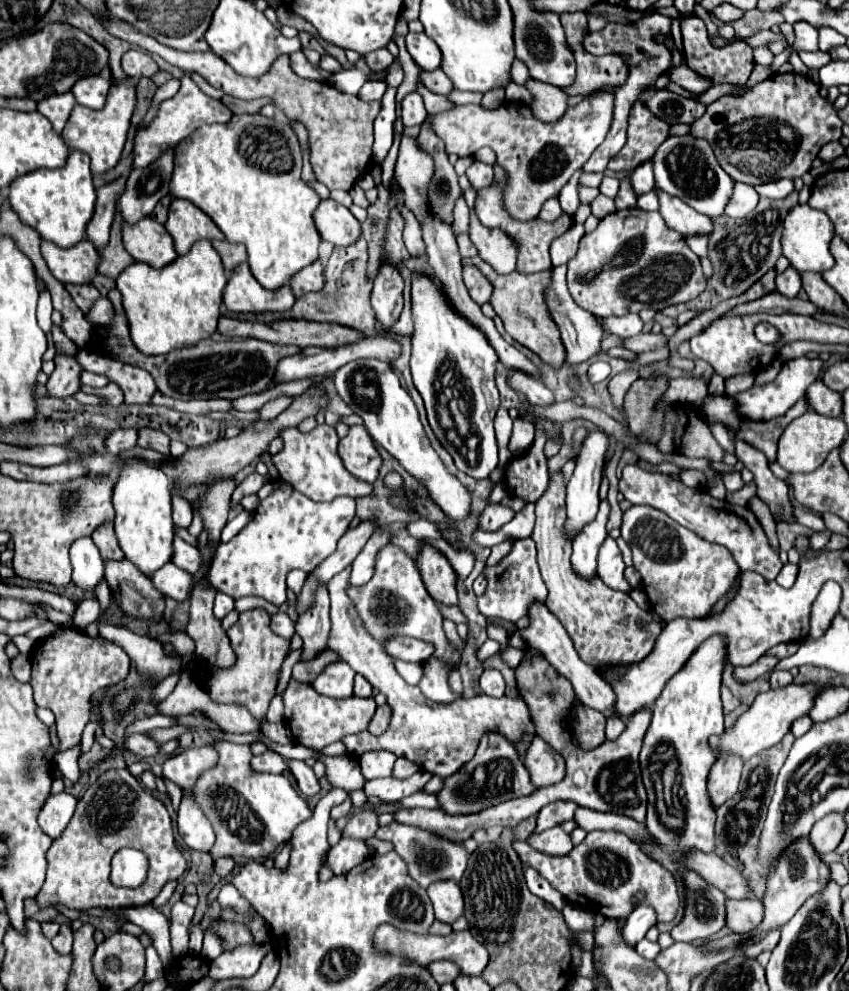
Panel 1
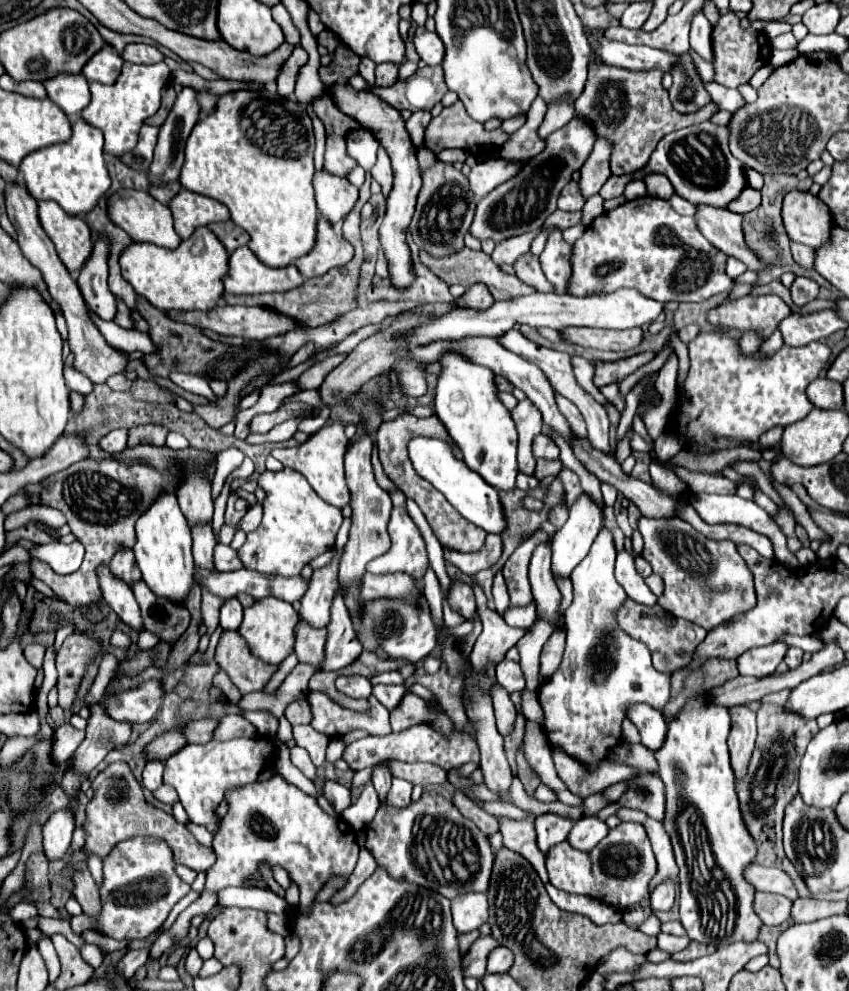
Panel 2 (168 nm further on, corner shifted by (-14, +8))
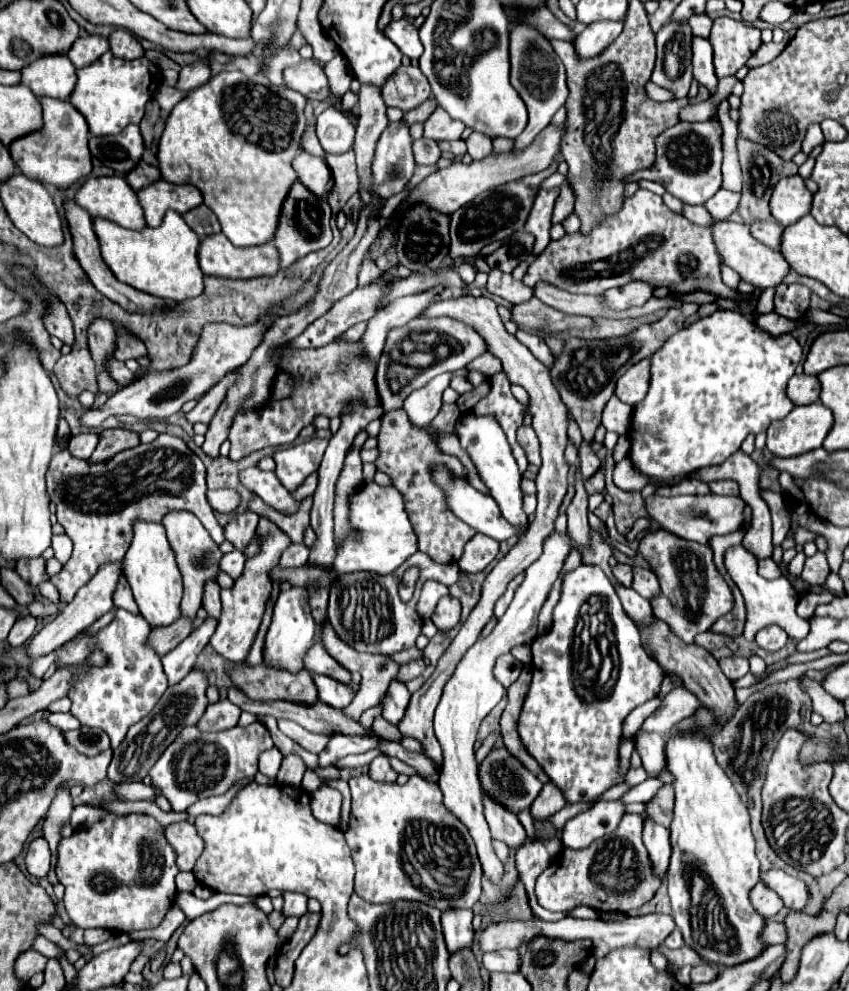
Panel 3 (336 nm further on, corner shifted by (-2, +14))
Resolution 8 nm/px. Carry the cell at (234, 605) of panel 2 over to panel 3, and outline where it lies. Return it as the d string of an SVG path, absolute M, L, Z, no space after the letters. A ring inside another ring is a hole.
M207 618L175 650L171 650L169 654L165 654L161 658L165 674L169 678L169 686L179 684L179 680L183 680L193 670L193 666L197 662L197 656L209 644L211 634L215 632L215 626L217 626L217 620L215 618Z

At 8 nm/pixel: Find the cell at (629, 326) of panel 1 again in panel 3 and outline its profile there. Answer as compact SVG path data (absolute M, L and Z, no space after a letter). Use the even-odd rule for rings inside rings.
M631 282L621 288L611 288L607 290L605 304L615 310L627 310L633 306L643 306L651 296L653 296L653 284L649 282Z

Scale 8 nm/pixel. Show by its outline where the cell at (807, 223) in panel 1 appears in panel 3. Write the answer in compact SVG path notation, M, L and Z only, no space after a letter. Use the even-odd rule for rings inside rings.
M795 174L777 182L771 196L771 214L781 226L791 226L795 220L811 212L813 194L805 186L805 180Z

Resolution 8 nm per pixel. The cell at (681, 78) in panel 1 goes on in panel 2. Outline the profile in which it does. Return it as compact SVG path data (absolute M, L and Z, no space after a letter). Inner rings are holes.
M587 34L593 52L603 58L609 66L625 66L625 70L663 70L663 74L671 74L675 68L675 62L679 62L677 56L667 54L663 50L655 50L649 46L627 46L623 42L611 42L603 38L601 46L595 42L591 34Z

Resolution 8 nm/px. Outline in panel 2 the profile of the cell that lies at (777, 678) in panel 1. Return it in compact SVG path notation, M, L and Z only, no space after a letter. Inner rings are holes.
M789 648L787 654L785 654L785 664L793 670L801 664L801 658L803 658L803 650L801 648Z

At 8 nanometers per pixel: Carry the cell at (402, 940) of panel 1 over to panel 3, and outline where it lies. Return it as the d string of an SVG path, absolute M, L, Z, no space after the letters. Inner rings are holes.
M501 950L501 952L487 952L483 956L483 966L489 972L519 972L521 958L517 950Z

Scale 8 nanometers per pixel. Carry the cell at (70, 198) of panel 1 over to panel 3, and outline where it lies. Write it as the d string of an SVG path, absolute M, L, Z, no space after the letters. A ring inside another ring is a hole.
M41 98L43 106L43 128L21 136L9 144L11 158L21 168L21 172L37 182L53 184L55 188L69 188L73 182L85 180L91 172L91 154L87 148L89 128L83 114L69 100L55 100L55 98Z

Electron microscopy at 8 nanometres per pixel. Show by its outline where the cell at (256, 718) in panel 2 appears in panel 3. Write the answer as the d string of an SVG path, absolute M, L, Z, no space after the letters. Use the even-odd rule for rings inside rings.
M219 700L217 704L209 704L203 718L199 720L199 730L203 732L219 732L237 726L241 710L229 700Z

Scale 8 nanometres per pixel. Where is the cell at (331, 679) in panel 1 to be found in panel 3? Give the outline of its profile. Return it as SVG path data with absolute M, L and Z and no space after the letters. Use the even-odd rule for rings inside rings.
M315 674L313 676L315 684L317 684L317 690L319 690L319 700L331 708L337 708L337 710L343 710L351 704L353 700L353 692L349 686L341 684L341 682L335 682L333 678L329 676L323 676L323 674Z

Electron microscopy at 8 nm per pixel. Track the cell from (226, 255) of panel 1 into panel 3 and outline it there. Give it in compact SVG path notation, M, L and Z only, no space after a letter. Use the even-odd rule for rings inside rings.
M201 204L199 208L193 208L191 212L185 212L185 214L183 214L183 220L187 222L187 226L189 226L199 238L221 232L221 226L219 226L217 216L215 216L205 204Z

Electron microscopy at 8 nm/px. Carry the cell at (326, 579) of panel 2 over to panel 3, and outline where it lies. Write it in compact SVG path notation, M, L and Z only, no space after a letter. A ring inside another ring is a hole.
M289 588L283 590L281 594L281 604L279 596L273 608L273 622L267 630L265 636L265 646L263 646L263 660L269 668L287 668L287 672L301 672L305 670L305 654L311 648L315 640L315 622L311 618L311 610L307 604L307 590L305 588Z

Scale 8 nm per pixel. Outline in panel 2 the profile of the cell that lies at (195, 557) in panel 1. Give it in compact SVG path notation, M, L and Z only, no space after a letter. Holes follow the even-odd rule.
M217 544L215 552L213 552L213 566L219 572L233 572L233 570L241 568L241 560L237 558L237 554L231 546Z

